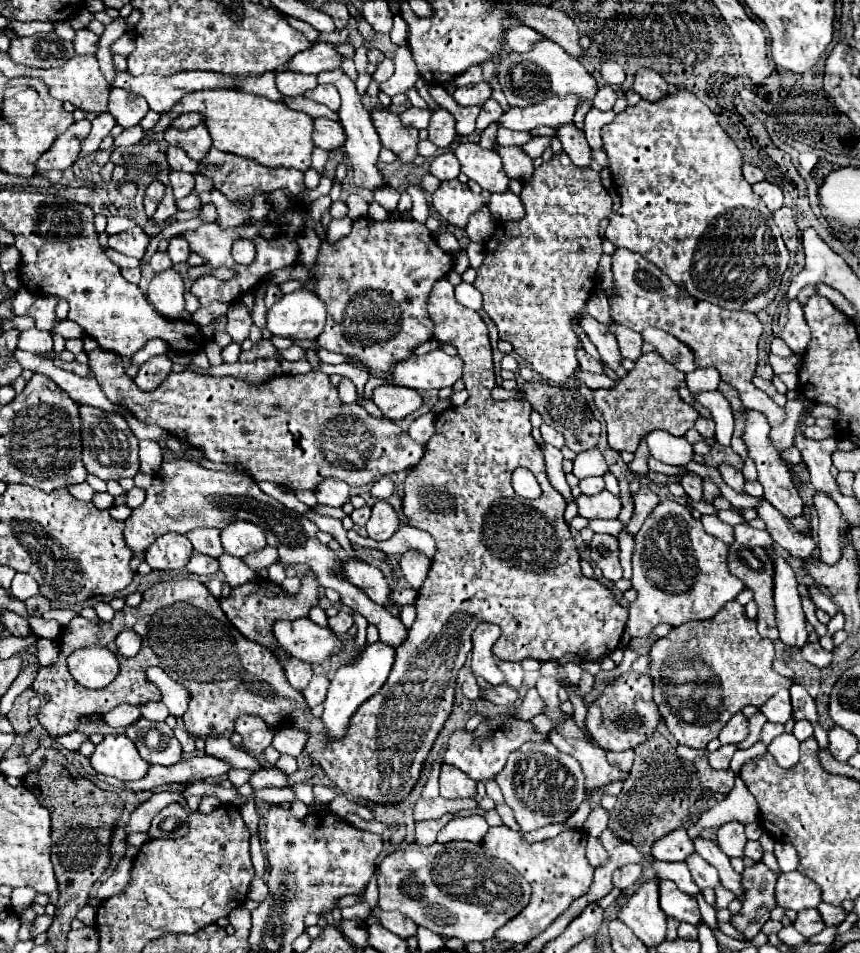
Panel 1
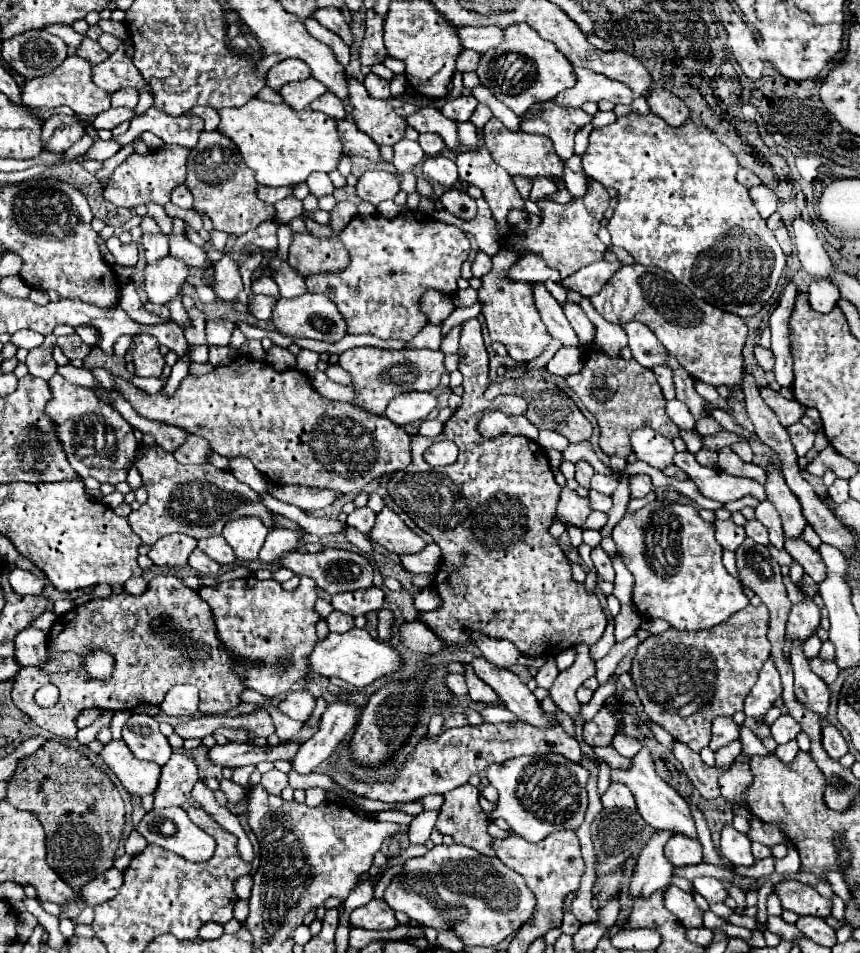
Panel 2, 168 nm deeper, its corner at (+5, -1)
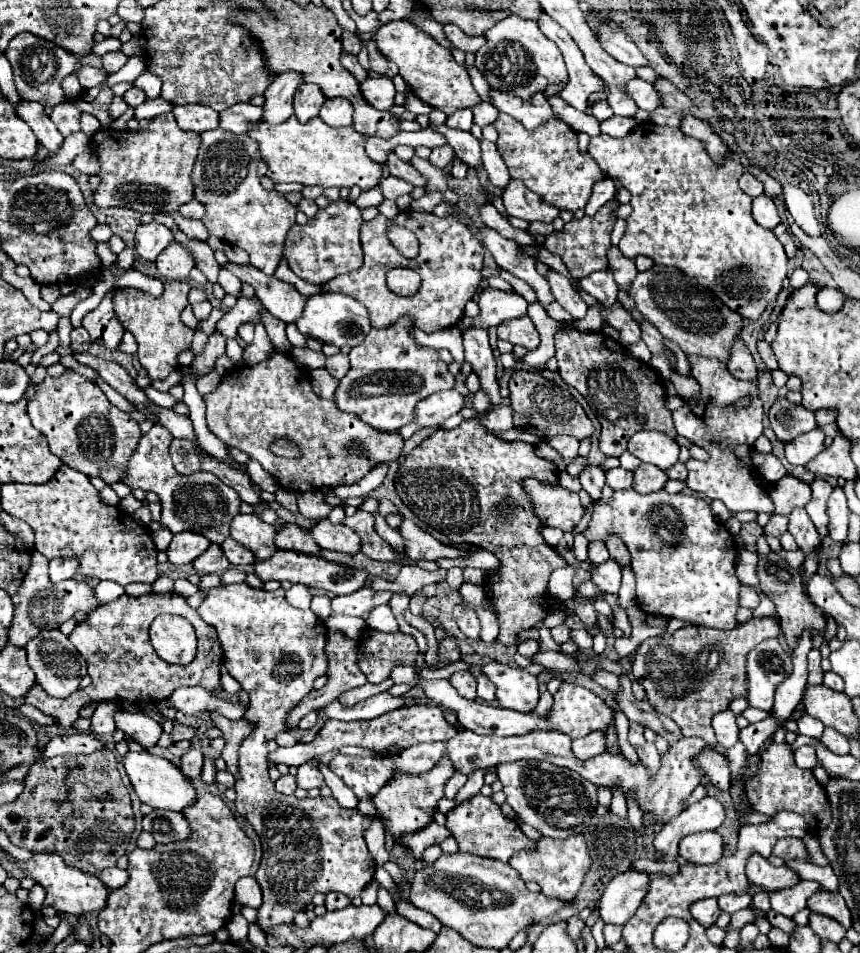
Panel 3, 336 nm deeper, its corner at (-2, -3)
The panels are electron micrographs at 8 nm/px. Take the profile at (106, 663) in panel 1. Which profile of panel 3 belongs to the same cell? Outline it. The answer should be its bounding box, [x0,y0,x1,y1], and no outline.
[27,630,85,698]

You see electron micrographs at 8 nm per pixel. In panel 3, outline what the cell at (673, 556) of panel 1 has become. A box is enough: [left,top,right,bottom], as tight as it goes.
[585,488,741,630]

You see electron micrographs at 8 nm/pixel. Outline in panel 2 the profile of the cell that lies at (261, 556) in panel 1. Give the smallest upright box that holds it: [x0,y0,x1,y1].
[258,528,300,564]

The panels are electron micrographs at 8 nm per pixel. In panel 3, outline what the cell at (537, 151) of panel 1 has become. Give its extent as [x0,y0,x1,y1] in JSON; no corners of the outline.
[493,114,605,212]

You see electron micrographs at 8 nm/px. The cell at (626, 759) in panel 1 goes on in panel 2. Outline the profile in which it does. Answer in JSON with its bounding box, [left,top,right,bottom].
[612,732,642,758]

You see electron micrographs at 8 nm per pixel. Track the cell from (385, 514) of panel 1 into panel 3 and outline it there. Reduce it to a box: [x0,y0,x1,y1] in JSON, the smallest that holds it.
[399,520,467,560]

